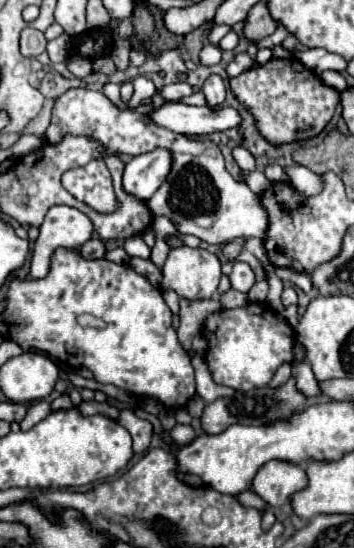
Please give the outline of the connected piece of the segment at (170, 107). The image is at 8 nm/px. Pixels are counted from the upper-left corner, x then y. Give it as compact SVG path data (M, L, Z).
M165 102L163 106L153 108L147 116L153 124L185 136L205 136L217 130L233 128L241 122L239 114L233 108L211 110L207 106L197 108L183 102Z

